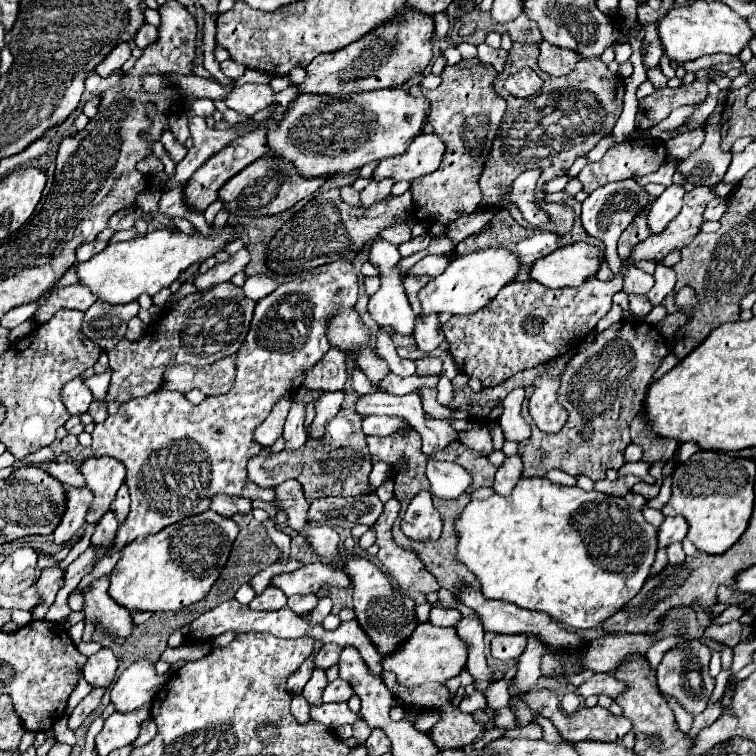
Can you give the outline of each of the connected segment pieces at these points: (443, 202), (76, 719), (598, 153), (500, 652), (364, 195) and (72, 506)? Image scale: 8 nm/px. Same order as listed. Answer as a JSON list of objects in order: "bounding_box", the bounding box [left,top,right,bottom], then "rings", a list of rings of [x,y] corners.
[{"bounding_box":[409,58,505,224],"rings":[[[479,58],[461,60],[455,66],[445,66],[441,72],[441,86],[435,90],[425,90],[421,86],[409,86],[413,96],[421,96],[431,104],[427,122],[433,126],[433,132],[445,140],[445,156],[437,172],[423,176],[421,180],[411,182],[415,218],[423,220],[423,214],[437,212],[441,224],[451,224],[455,214],[469,214],[477,210],[481,202],[481,192],[477,180],[481,176],[485,156],[491,150],[491,142],[499,130],[501,116],[505,114],[505,100],[499,98],[491,82],[495,80],[497,70],[491,64],[483,64]]]},{"bounding_box":[69,688,105,730],"rings":[[[93,688],[93,690],[77,704],[77,708],[73,710],[73,714],[69,716],[69,728],[71,728],[71,730],[77,730],[77,728],[81,726],[81,722],[99,706],[103,694],[105,694],[105,688]]]},{"bounding_box":[587,134,615,160],"rings":[[[611,134],[611,136],[607,136],[607,138],[601,138],[601,140],[597,142],[597,146],[587,154],[587,158],[589,158],[589,160],[599,160],[599,158],[607,152],[607,148],[613,144],[613,140],[615,140],[615,138],[613,138],[613,134]]]},{"bounding_box":[491,634,527,660],"rings":[[[495,634],[493,642],[491,642],[491,654],[499,660],[511,660],[511,658],[519,658],[519,654],[525,650],[525,642],[527,636],[501,636]]]},{"bounding_box":[359,178,393,208],"rings":[[[387,178],[387,180],[381,180],[381,182],[371,180],[369,186],[359,192],[359,196],[361,196],[361,206],[367,208],[367,206],[373,206],[375,202],[385,200],[385,198],[391,194],[391,186],[393,186],[393,180],[389,180],[389,178]]]},{"bounding_box":[53,488,93,544],"rings":[[[65,488],[65,492],[69,492],[69,496],[65,496],[65,516],[53,532],[53,542],[57,544],[69,540],[85,524],[87,508],[93,500],[93,492],[89,492],[89,488]]]}]

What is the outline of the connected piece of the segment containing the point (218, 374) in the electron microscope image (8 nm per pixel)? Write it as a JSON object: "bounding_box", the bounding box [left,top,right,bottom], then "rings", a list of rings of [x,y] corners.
{"bounding_box":[161,358,235,396],"rings":[[[223,358],[211,366],[173,366],[165,370],[161,390],[179,390],[183,394],[199,388],[205,396],[219,396],[231,390],[235,380],[235,358]]]}

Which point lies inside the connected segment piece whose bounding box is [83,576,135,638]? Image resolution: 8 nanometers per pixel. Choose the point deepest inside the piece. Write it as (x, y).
(110, 618)

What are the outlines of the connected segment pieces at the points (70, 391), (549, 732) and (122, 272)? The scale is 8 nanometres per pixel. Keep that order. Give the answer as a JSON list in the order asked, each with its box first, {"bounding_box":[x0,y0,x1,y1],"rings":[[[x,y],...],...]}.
[{"bounding_box":[61,378,93,416],"rings":[[[75,378],[75,380],[71,380],[69,384],[63,386],[61,398],[63,398],[63,404],[65,404],[65,408],[69,410],[69,414],[77,414],[77,416],[79,416],[79,414],[87,412],[89,404],[91,404],[91,400],[93,400],[93,394],[91,394],[91,390],[83,384],[81,378]]]},{"bounding_box":[532,715,565,744],"rings":[[[534,715],[532,722],[537,722],[537,724],[543,728],[543,740],[545,740],[545,742],[549,742],[549,744],[565,742],[565,740],[561,738],[561,734],[557,732],[557,728],[553,726],[553,722],[551,722],[551,720],[548,720],[541,715]]]},{"bounding_box":[73,228,235,304],"rings":[[[159,228],[143,238],[109,244],[91,260],[73,264],[73,270],[79,276],[79,284],[87,286],[99,300],[109,304],[127,304],[137,300],[143,292],[153,296],[161,288],[167,288],[171,282],[175,282],[181,270],[189,268],[195,262],[207,260],[209,256],[215,256],[233,238],[235,234],[231,228],[213,230],[209,238],[205,238],[203,234],[189,236],[185,232],[177,234],[167,228]]]}]

